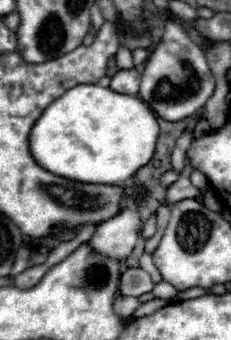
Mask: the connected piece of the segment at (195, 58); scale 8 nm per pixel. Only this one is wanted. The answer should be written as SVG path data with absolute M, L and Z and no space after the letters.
M168 19L164 35L146 61L140 97L166 121L180 121L196 115L214 93L214 75L206 63L204 51L190 39L184 25Z

